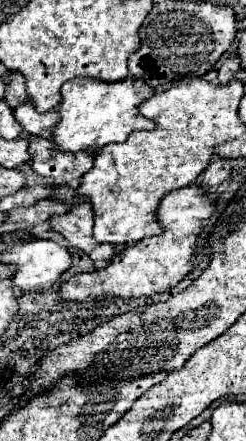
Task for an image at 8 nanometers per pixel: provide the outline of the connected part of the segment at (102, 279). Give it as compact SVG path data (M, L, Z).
M199 185L171 191L159 205L159 223L165 227L161 235L145 237L137 245L127 247L101 271L75 275L71 281L61 285L59 295L67 301L97 301L105 297L151 297L175 287L197 267L193 247L203 233L203 221L213 215L215 205L217 199L211 199L209 191Z

